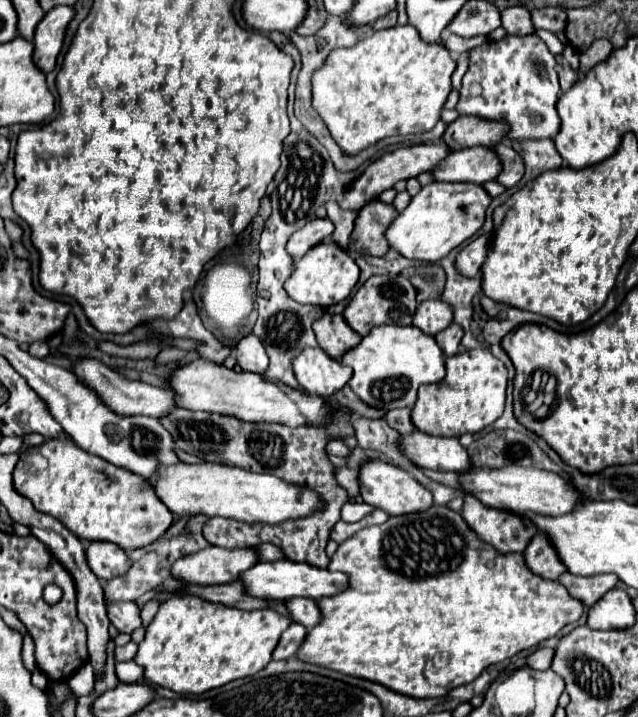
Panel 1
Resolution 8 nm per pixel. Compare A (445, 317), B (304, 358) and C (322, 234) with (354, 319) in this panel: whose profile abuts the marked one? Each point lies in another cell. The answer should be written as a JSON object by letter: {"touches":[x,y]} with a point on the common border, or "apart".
{"A":{"touches":[414,313]},"B":"apart","C":"apart"}

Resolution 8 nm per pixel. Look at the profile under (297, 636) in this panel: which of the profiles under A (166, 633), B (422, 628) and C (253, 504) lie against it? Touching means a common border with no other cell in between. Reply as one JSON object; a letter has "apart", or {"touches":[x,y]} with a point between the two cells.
{"A":{"touches":[278,641]},"B":{"touches":[301,643]},"C":"apart"}

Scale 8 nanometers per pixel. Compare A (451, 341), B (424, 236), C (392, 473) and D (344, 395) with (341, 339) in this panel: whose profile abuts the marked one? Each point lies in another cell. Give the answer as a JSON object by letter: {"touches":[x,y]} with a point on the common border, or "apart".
{"A":"apart","B":"apart","C":"apart","D":"apart"}

